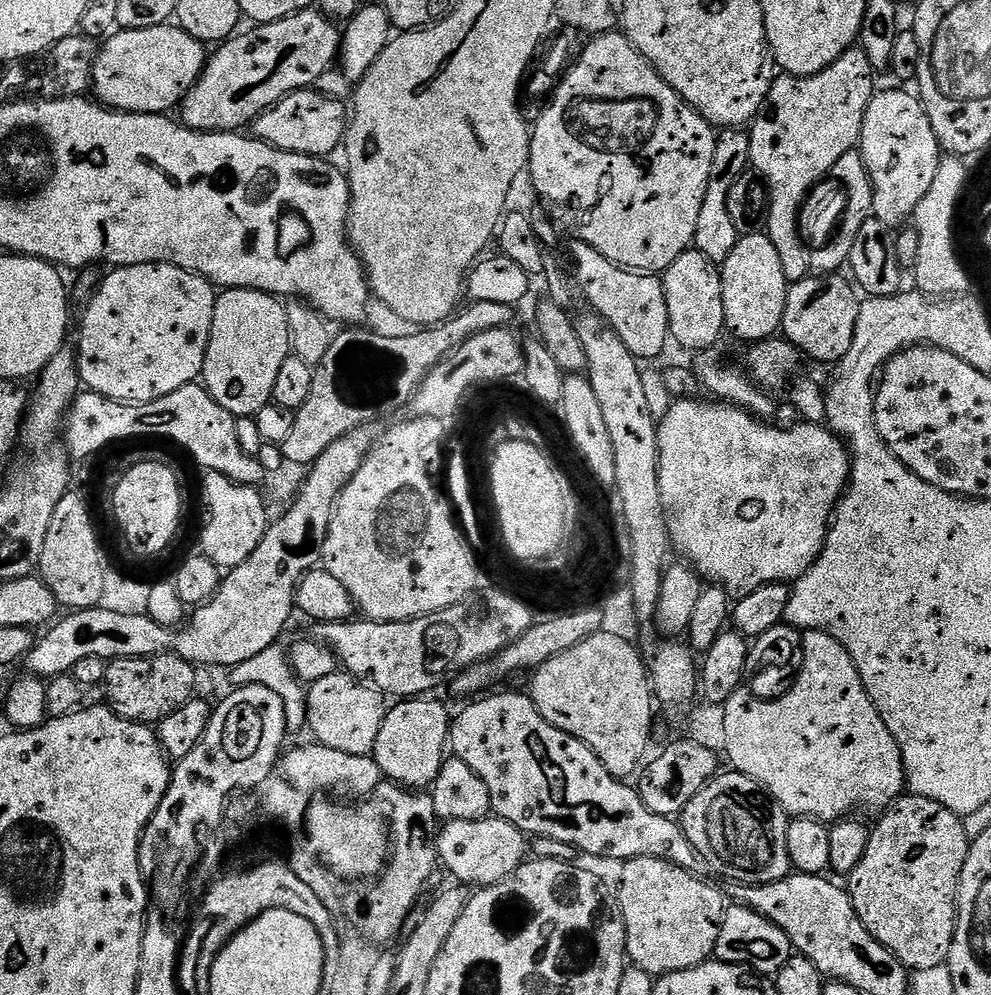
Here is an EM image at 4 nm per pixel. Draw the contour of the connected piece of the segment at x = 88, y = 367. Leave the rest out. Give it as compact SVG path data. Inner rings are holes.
M139 264L129 268L113 267L109 276L100 281L99 288L87 297L88 305L80 316L80 337L74 343L76 361L80 371L80 383L89 392L97 392L107 400L117 400L123 404L149 404L158 398L166 398L166 394L174 394L174 390L182 390L182 386L195 384L201 379L204 370L204 359L210 342L210 330L214 322L214 306L218 295L217 289L206 278L195 276L192 272L182 270L173 264Z

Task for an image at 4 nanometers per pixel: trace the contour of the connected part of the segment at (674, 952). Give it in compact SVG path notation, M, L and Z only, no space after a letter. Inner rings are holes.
M653 856L623 861L621 868L618 907L626 926L627 959L635 967L659 978L713 959L726 911L724 896L714 885Z

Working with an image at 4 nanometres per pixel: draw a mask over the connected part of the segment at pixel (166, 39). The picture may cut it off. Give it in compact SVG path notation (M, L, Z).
M172 22L149 28L116 30L99 45L92 67L90 92L105 108L117 112L168 114L196 85L208 57L203 42Z

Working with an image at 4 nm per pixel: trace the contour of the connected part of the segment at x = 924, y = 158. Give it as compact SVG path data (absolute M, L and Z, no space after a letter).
M888 88L885 92L877 91L870 106L866 106L866 118L862 122L858 151L870 174L874 190L872 216L881 220L890 230L907 225L915 217L918 202L926 198L926 190L930 190L931 184L934 183L934 174L938 174L938 166L942 159L942 149L934 134L934 126L930 126L930 118L920 102L919 95L912 93L911 96L900 88Z

